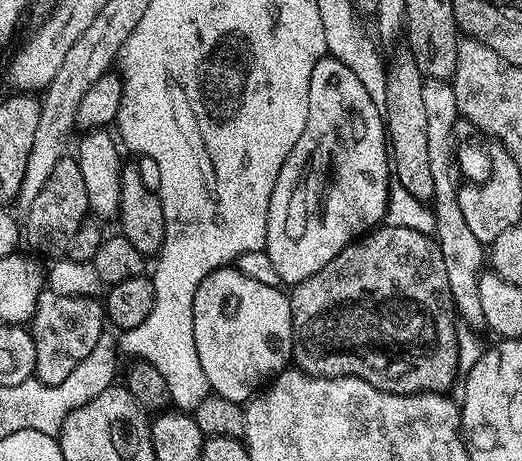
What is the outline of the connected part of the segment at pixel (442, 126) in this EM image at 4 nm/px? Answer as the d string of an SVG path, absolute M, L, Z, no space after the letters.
M425 80L422 87L422 100L426 110L426 144L430 155L430 176L434 179L434 196L430 202L432 213L436 216L435 238L438 247L442 251L442 259L446 263L446 279L450 279L450 291L452 292L452 304L454 312L461 322L468 325L483 326L482 299L478 295L478 283L481 273L486 269L486 245L479 241L466 224L466 215L462 215L460 206L460 186L462 178L458 164L458 140L452 132L456 129L456 121L461 120L458 111L458 99L454 99L454 91L448 81Z

